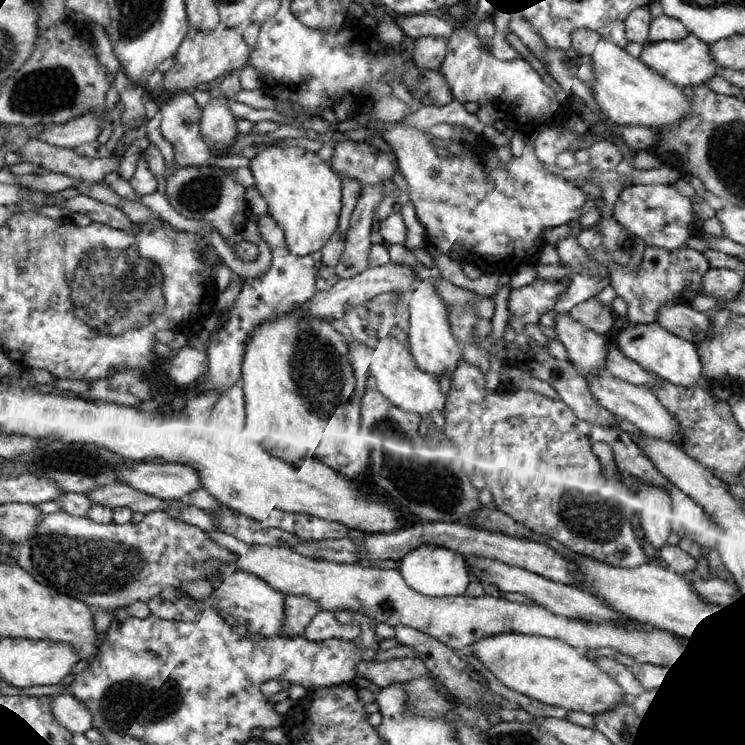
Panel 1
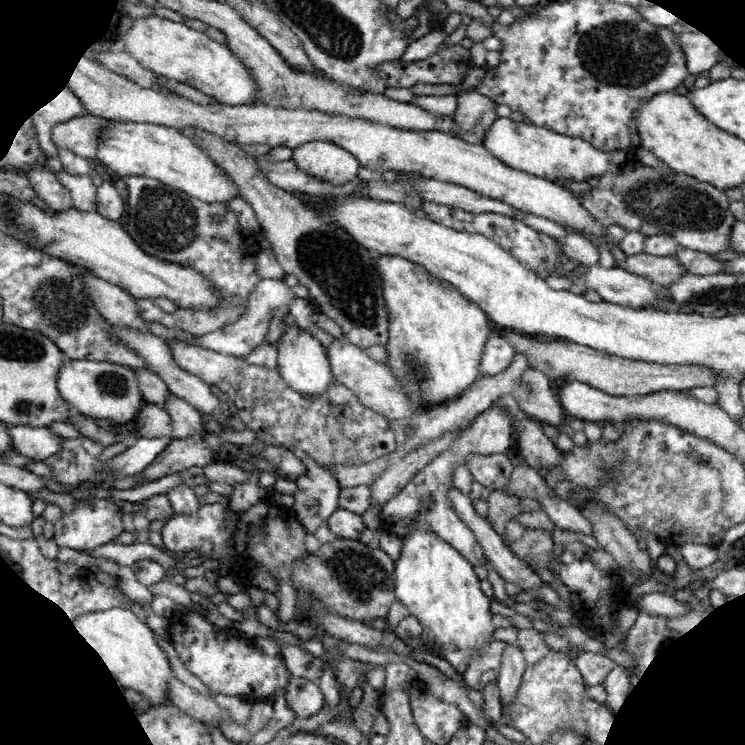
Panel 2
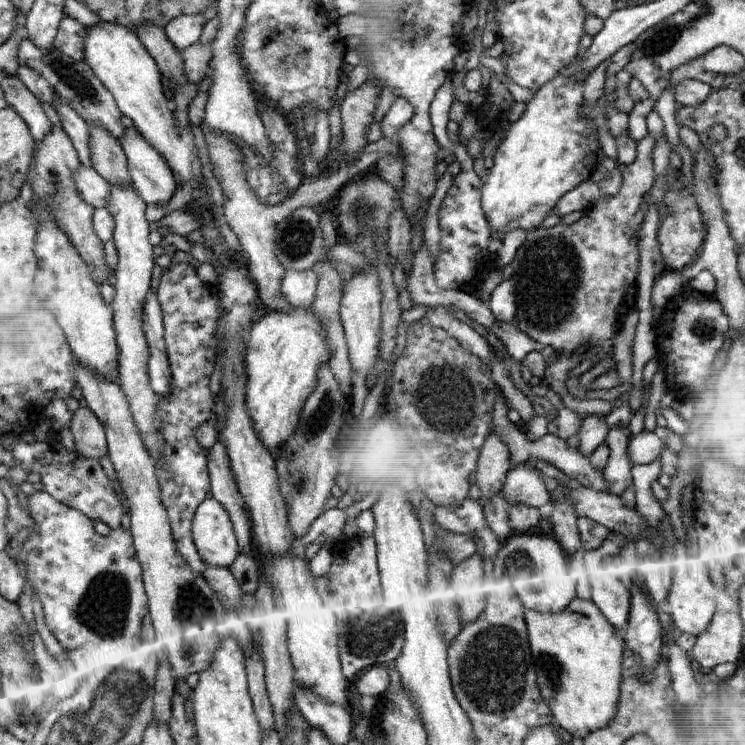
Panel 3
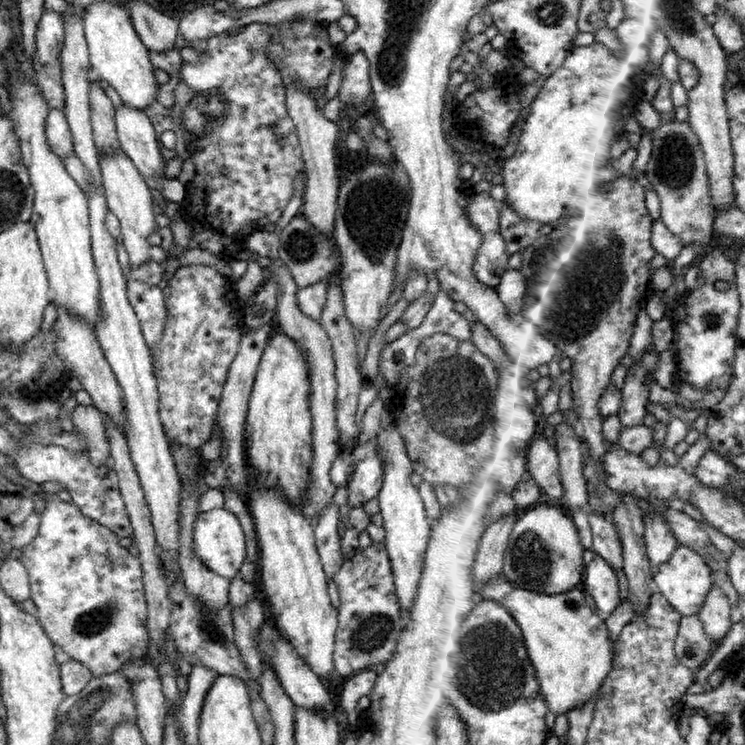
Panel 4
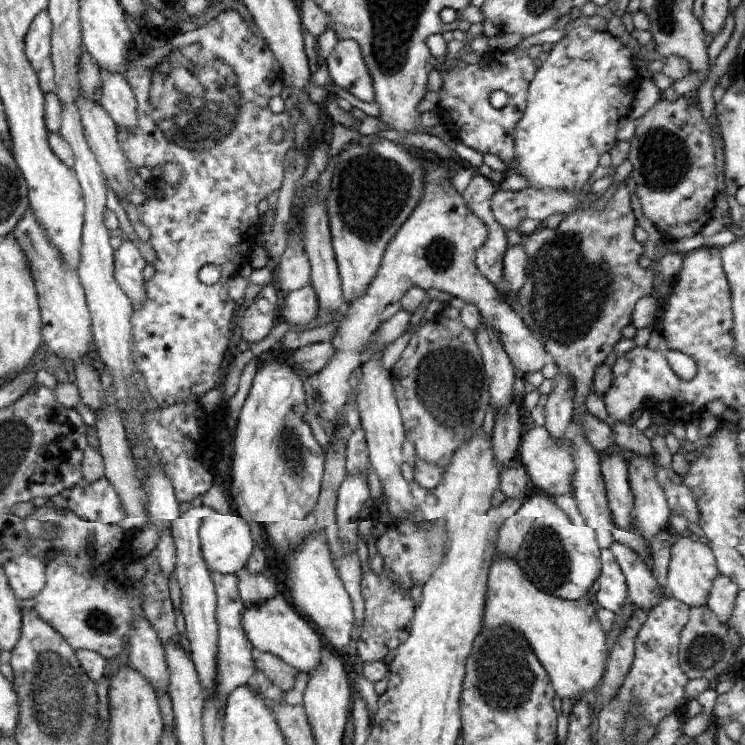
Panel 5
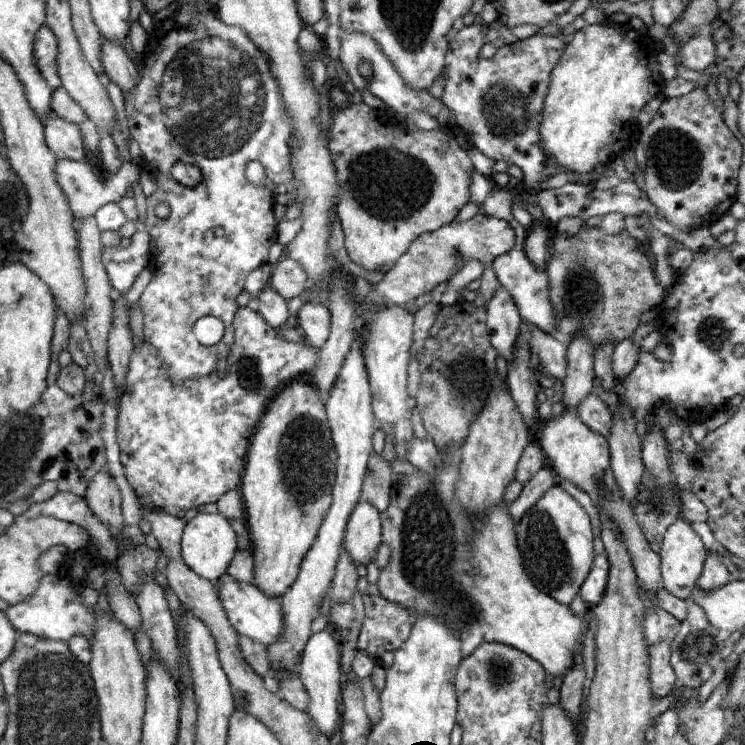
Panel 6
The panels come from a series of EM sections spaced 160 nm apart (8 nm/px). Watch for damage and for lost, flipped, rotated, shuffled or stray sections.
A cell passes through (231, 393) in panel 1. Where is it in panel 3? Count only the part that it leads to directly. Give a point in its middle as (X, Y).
(300, 287)

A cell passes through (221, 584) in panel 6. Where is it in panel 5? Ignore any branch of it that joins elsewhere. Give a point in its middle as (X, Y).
(274, 627)

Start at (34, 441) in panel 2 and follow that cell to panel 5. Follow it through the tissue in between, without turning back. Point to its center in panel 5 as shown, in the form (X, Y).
(612, 594)

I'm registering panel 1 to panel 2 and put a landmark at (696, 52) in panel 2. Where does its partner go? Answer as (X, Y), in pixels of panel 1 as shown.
(56, 708)

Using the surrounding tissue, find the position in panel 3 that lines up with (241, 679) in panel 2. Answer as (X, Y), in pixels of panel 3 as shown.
(695, 314)

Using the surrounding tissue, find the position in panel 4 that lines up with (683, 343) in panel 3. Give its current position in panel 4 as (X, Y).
(691, 337)

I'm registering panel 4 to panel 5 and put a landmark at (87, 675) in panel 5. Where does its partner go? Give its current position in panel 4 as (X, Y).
(74, 679)

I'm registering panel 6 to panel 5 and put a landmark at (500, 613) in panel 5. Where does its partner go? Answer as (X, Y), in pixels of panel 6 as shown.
(489, 612)

